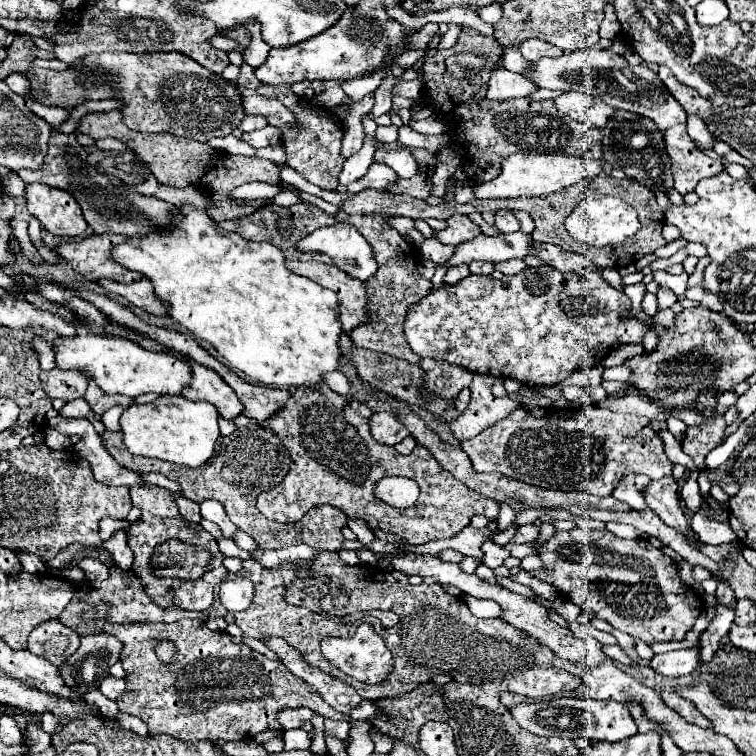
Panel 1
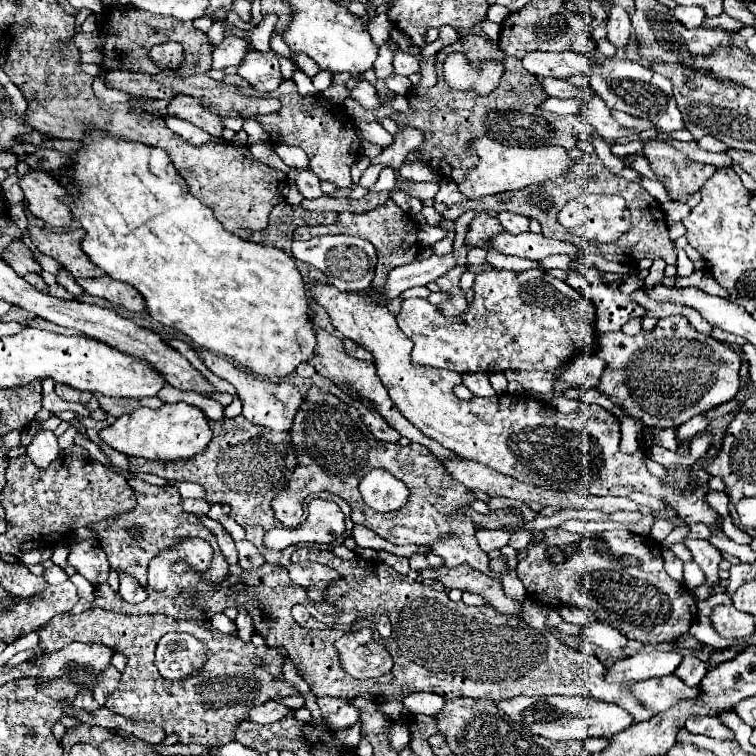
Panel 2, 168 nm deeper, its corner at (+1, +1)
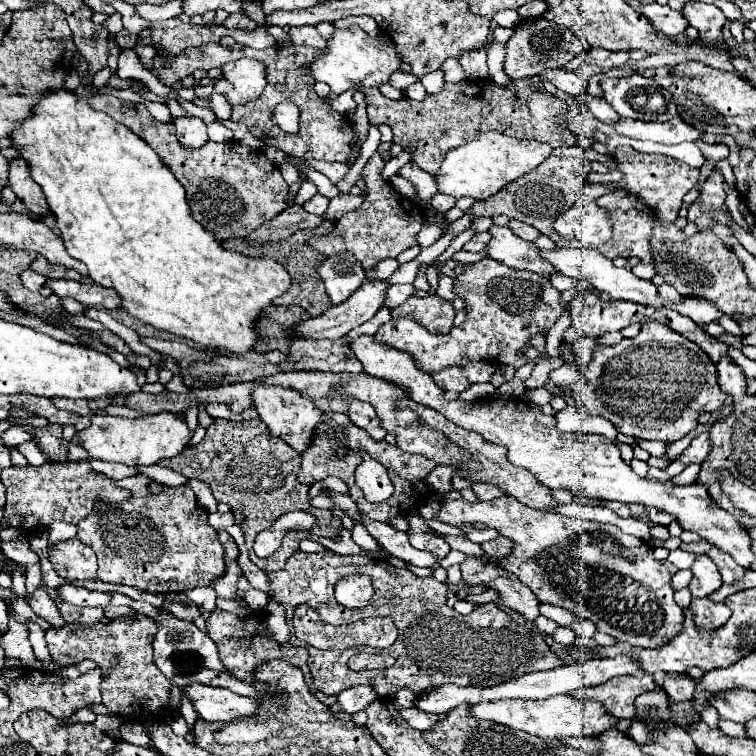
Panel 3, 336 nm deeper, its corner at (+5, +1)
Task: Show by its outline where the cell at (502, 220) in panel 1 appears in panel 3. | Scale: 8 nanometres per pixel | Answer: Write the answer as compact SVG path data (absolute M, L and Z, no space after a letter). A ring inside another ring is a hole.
M511 220L511 222L509 222L509 228L511 228L519 238L523 238L523 240L527 240L527 242L535 242L535 240L541 236L541 232L539 232L537 228L533 228L533 226L525 224L525 222L519 222L519 220Z

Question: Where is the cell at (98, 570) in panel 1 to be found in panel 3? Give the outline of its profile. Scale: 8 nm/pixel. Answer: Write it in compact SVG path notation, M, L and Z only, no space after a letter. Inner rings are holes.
M77 538L63 540L51 546L49 560L55 572L63 578L95 578L97 576L97 558L95 552L81 544Z

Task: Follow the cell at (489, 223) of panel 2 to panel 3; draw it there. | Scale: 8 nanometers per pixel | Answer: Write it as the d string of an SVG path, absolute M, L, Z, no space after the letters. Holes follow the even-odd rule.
M493 226L489 234L493 238L487 246L487 256L497 258L499 262L515 270L529 270L547 278L557 274L557 270L549 262L545 262L545 258L541 258L541 252L535 244L529 244L523 238L517 238L509 228Z

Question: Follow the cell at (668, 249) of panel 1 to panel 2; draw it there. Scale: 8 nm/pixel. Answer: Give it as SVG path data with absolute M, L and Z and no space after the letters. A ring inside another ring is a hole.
M657 258L657 260L653 260L653 266L649 268L649 276L645 278L645 286L649 288L649 286L655 286L657 282L663 282L663 278L665 278L665 260L663 258Z

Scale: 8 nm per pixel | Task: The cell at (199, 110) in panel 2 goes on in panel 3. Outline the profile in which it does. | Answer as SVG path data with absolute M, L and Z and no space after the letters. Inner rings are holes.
M193 116L177 118L175 126L177 126L177 138L179 138L181 146L185 146L185 148L201 148L205 144L205 140L209 140L207 126L199 118L193 118Z

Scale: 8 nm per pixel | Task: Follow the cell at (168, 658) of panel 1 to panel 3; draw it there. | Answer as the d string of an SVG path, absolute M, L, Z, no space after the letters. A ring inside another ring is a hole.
M133 602L131 608L135 608L137 612L149 616L149 618L155 618L157 624L161 626L155 640L153 640L153 658L155 658L155 664L157 668L167 676L167 680L175 682L182 691L182 706L180 707L181 716L185 719L189 733L184 736L188 742L192 742L193 738L191 733L193 731L194 723L197 719L197 713L195 712L190 700L183 693L183 686L189 684L189 682L205 682L209 686L221 686L221 688L227 688L227 690L233 690L241 696L247 696L255 700L262 700L261 695L257 694L256 690L253 690L253 686L249 686L247 682L241 682L237 680L235 676L229 674L229 670L223 666L223 662L219 660L219 652L217 652L217 646L215 642L205 634L201 632L193 622L185 622L185 620L179 620L175 616L171 616L169 612L163 612L159 608L153 608L151 604L147 602Z

